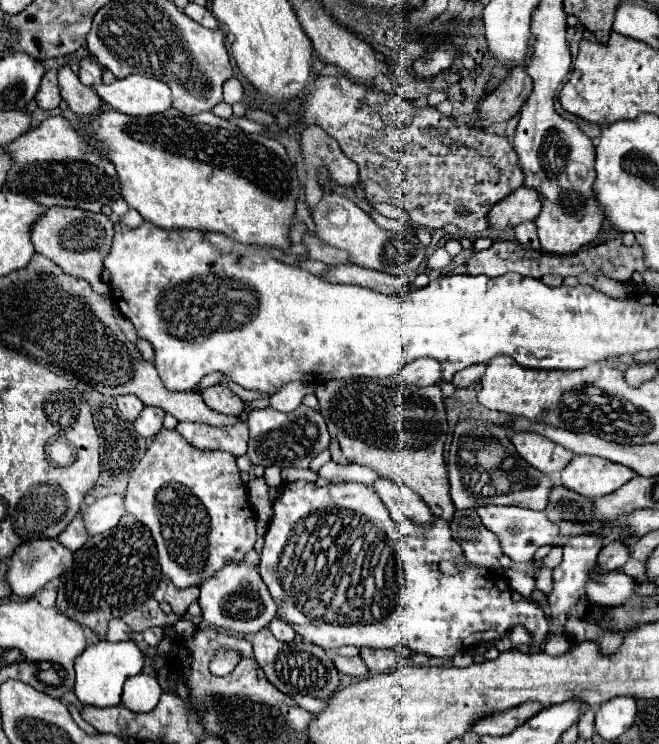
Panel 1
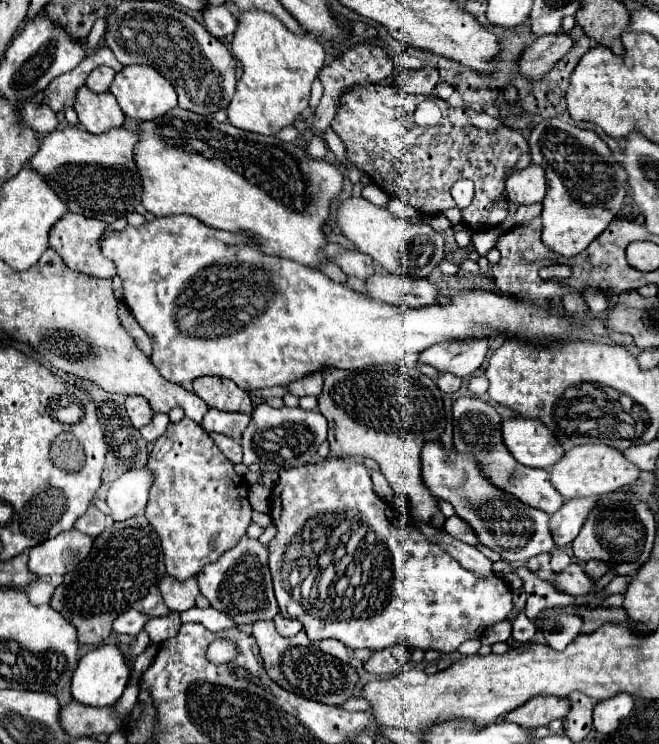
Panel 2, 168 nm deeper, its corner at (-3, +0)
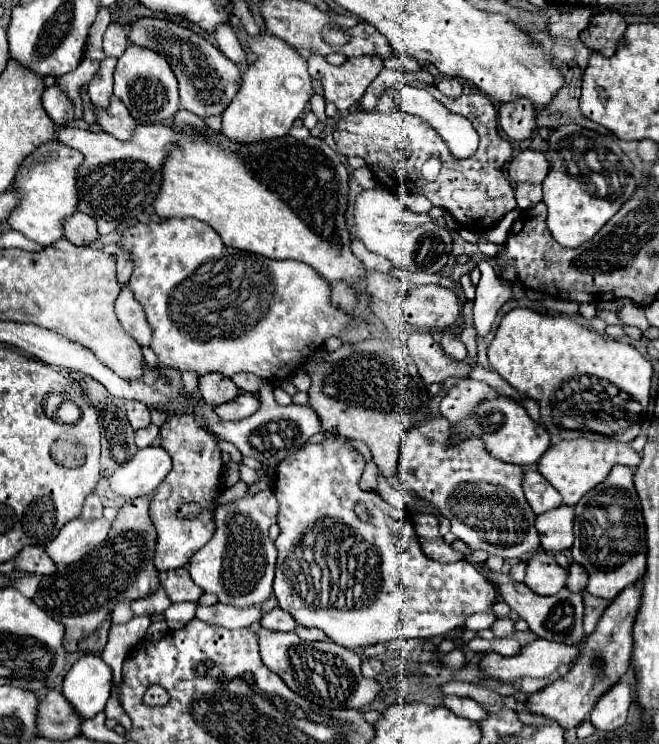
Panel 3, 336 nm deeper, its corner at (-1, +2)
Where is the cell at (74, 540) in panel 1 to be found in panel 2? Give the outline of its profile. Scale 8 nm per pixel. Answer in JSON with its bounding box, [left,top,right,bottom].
[75,505,107,537]

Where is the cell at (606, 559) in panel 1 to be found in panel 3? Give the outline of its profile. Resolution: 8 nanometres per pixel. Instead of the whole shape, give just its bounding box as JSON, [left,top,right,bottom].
[567,563,589,591]

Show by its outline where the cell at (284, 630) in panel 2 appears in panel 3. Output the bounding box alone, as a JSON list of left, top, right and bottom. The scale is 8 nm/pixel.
[261,607,295,631]

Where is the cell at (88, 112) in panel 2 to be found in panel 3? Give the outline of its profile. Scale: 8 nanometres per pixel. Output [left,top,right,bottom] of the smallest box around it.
[93,95,137,141]

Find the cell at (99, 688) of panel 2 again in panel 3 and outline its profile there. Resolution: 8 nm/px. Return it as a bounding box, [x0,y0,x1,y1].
[63,653,113,717]

